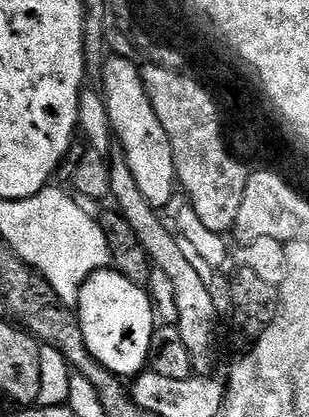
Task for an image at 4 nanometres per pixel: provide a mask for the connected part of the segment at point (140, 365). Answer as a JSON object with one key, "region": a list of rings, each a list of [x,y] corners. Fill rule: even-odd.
{"region":[[[114,267],[102,269],[85,279],[79,292],[77,312],[87,349],[98,365],[104,365],[110,373],[116,373],[124,379],[134,379],[148,368],[151,360],[151,340],[157,328],[157,314],[151,303],[151,294],[144,286],[131,282]]]}

